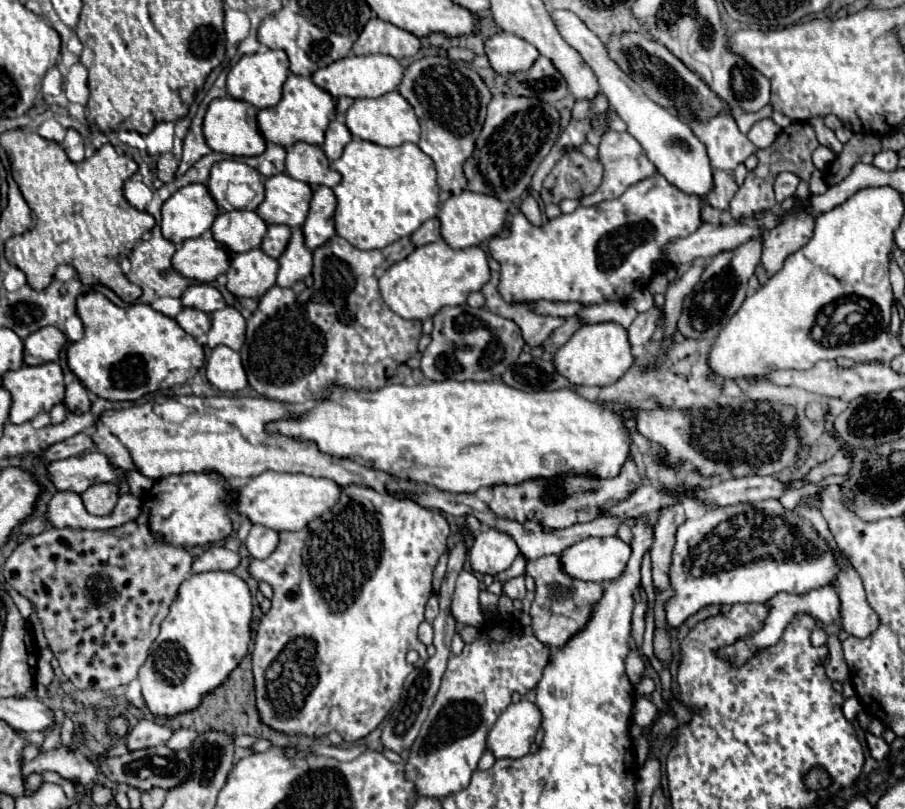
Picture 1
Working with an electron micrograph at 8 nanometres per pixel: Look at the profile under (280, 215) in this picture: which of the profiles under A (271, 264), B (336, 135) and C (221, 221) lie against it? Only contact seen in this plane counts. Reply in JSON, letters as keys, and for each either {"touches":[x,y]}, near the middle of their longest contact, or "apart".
{"A":"apart","B":"apart","C":{"touches":[261,218]}}

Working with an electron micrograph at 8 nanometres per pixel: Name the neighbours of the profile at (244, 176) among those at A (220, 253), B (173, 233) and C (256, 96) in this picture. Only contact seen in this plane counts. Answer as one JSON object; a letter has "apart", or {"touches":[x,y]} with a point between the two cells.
{"A":"apart","B":{"touches":[212,197]},"C":"apart"}

